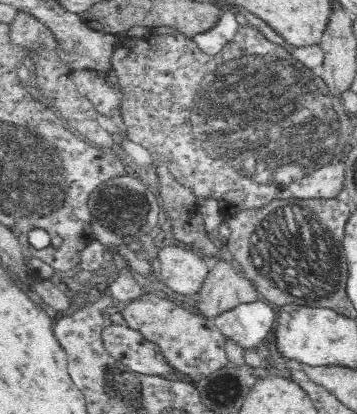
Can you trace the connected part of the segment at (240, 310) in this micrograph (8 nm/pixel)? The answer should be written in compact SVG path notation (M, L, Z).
M261 301L239 304L212 317L215 326L244 349L255 347L273 330L277 307Z

